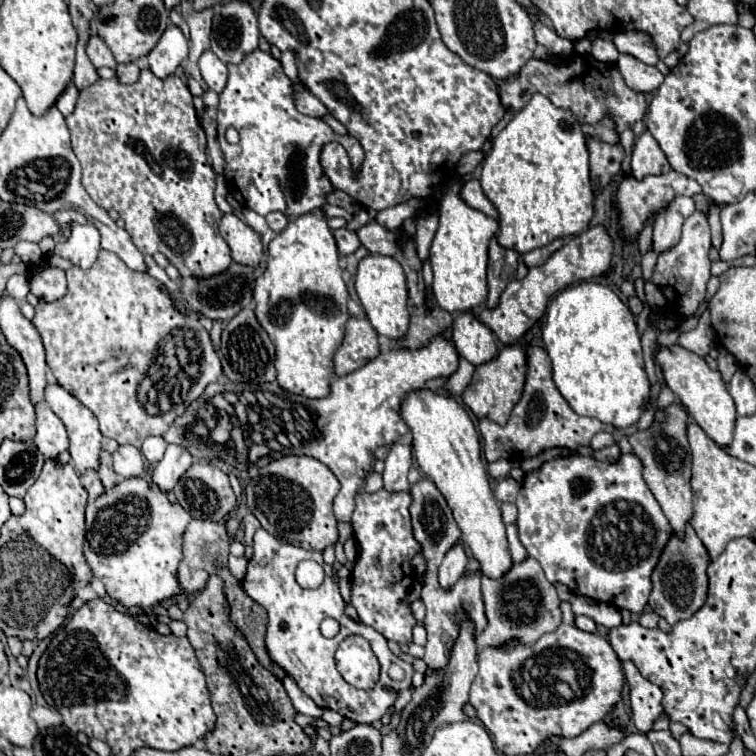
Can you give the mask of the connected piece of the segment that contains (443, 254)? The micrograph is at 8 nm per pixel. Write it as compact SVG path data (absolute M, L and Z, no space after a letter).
M453 179L441 197L439 229L431 243L431 269L433 269L433 295L437 305L449 313L465 313L487 301L488 286L485 269L491 237L497 233L499 223L493 217L469 207L461 197L463 179Z

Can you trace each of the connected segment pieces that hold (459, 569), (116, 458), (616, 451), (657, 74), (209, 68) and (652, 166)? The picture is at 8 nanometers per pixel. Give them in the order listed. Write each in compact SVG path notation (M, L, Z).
M455 543L455 545L447 551L447 555L445 555L445 559L443 559L441 567L439 567L439 583L441 583L445 589L447 589L447 587L453 587L455 581L465 573L467 563L469 563L469 557L467 557L463 545L461 545L461 543Z
M119 445L119 449L113 453L113 467L121 477L141 477L145 471L141 451L133 445Z
M613 443L611 447L605 447L605 449L601 449L601 451L595 451L593 457L599 459L599 461L609 461L609 463L613 463L613 461L617 461L617 459L621 457L621 449L619 449L617 443Z
M619 53L617 67L625 83L639 93L653 93L663 81L663 73L657 67L647 65L629 53Z
M205 51L201 55L199 69L201 69L201 75L203 75L205 83L209 85L209 89L213 89L215 93L221 93L225 89L225 85L227 85L227 65L223 61L219 61L211 51Z
M645 131L643 135L637 137L635 147L633 147L633 159L631 159L631 167L633 167L633 177L641 179L645 175L657 175L657 173L667 173L671 169L665 153L661 151L659 143L655 141L655 137Z

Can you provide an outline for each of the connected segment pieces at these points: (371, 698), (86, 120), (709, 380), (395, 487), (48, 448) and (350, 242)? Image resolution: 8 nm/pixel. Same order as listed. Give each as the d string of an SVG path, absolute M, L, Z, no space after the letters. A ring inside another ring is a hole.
M257 529L253 535L253 557L249 559L247 575L243 577L241 587L255 603L259 603L267 609L269 623L267 623L267 633L265 633L265 645L267 645L271 661L277 663L289 677L293 677L295 683L299 685L299 689L307 697L311 697L321 709L333 709L355 723L373 723L373 721L379 721L389 711L389 707L393 707L397 693L401 693L401 689L411 685L413 667L409 663L401 661L399 657L395 657L389 651L385 637L381 637L375 629L351 619L345 613L347 603L343 601L343 597L339 593L339 585L335 585L331 581L331 573L333 573L333 569L323 561L321 553L285 545L279 539L271 537L265 529ZM303 559L313 559L319 565L323 565L325 581L321 587L317 587L317 589L299 587L299 583L295 579L295 569L297 569L299 561L303 561ZM325 617L333 617L335 621L339 621L339 627L341 627L339 633L331 639L323 637L321 629L319 629L319 625ZM349 635L363 635L365 639L369 639L371 647L375 649L375 655L381 663L381 677L377 681L377 687L371 691L355 689L339 675L339 671L335 667L333 653L337 651L337 645ZM391 665L399 665L405 671L403 681L393 681L389 677L387 671ZM387 685L391 685L393 691L385 691ZM391 695L393 695L393 701L391 701Z
M143 69L141 71L141 77L137 83L131 83L131 85L121 85L117 83L117 79L99 79L97 83L93 83L91 87L83 89L79 93L79 99L77 99L77 105L75 105L75 111L67 117L67 127L71 131L71 145L73 145L73 151L83 167L83 187L85 191L89 193L89 197L103 209L115 209L121 219L125 221L125 231L131 235L133 243L137 245L137 249L141 249L143 255L149 255L149 253L155 253L155 251L161 251L169 263L179 271L181 277L197 277L197 279L209 279L213 275L219 275L223 273L225 269L229 269L231 265L231 253L229 253L229 245L225 243L225 239L221 237L219 233L219 221L223 217L223 213L217 209L217 203L215 203L215 171L213 167L209 165L207 161L207 155L205 155L205 133L197 121L197 113L195 113L195 107L193 107L193 95L189 93L189 87L175 75L169 75L165 79L157 79L153 77L153 73L149 73L149 69Z
M679 343L671 347L659 347L655 353L655 361L659 363L665 383L669 389L679 397L681 405L689 411L689 415L699 423L699 427L717 443L717 445L729 445L733 439L733 429L735 429L735 405L733 399L727 391L727 385L721 381L719 371L709 369L703 357L695 355L693 351L687 351Z
M393 441L389 445L389 455L385 457L383 483L389 491L409 491L407 471L413 465L413 447Z
M45 403L37 405L37 435L33 441L47 459L57 457L69 447L65 425Z
M335 229L333 231L333 237L337 241L337 249L339 249L339 255L351 255L361 243L359 243L359 237L355 231L349 231L349 229Z

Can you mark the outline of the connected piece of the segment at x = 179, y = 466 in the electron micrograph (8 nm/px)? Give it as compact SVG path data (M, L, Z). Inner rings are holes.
M167 445L167 451L159 463L153 467L151 481L161 493L171 493L181 475L193 465L193 457L187 449L181 449L179 445Z

